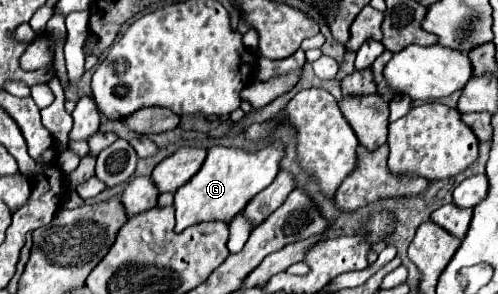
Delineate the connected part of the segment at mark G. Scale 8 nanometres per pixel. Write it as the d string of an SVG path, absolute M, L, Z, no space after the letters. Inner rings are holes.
M274 140L260 150L248 152L236 146L212 146L208 148L208 156L196 176L186 182L174 198L176 206L176 232L184 228L208 220L230 222L234 214L238 214L262 188L266 188L278 174L280 162L286 154L286 144L282 140Z

